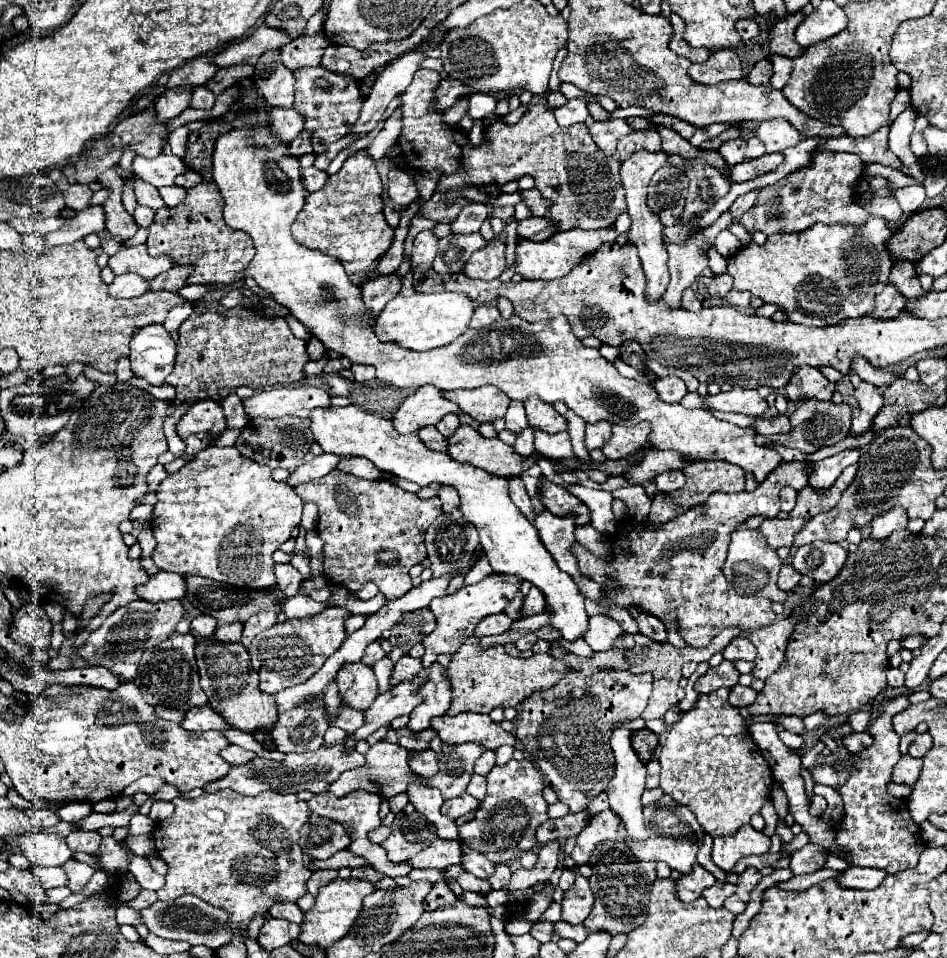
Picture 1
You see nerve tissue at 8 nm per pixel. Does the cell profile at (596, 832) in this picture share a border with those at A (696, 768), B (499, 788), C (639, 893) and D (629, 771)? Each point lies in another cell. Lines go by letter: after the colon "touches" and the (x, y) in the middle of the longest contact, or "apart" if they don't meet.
A: apart
B: apart
C: touches (598, 845)
D: touches (616, 815)

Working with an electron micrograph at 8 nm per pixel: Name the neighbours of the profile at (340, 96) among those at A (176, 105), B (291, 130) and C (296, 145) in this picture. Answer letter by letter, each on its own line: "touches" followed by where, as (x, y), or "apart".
A: apart
B: touches (301, 115)
C: touches (310, 139)

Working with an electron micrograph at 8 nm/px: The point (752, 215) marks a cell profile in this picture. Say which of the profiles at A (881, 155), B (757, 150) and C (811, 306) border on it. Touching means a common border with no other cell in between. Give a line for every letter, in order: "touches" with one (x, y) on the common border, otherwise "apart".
A: touches (846, 152)
B: apart
C: touches (821, 222)

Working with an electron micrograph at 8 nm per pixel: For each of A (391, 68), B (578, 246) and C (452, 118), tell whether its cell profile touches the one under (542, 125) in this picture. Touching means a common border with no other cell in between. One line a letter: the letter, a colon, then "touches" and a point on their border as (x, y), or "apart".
A: touches (410, 81)
B: touches (584, 229)
C: touches (445, 122)

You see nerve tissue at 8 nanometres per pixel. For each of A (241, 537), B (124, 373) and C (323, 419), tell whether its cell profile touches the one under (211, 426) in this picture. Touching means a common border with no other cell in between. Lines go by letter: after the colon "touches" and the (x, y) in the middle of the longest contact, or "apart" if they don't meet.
A: touches (187, 460)
B: apart
C: apart

